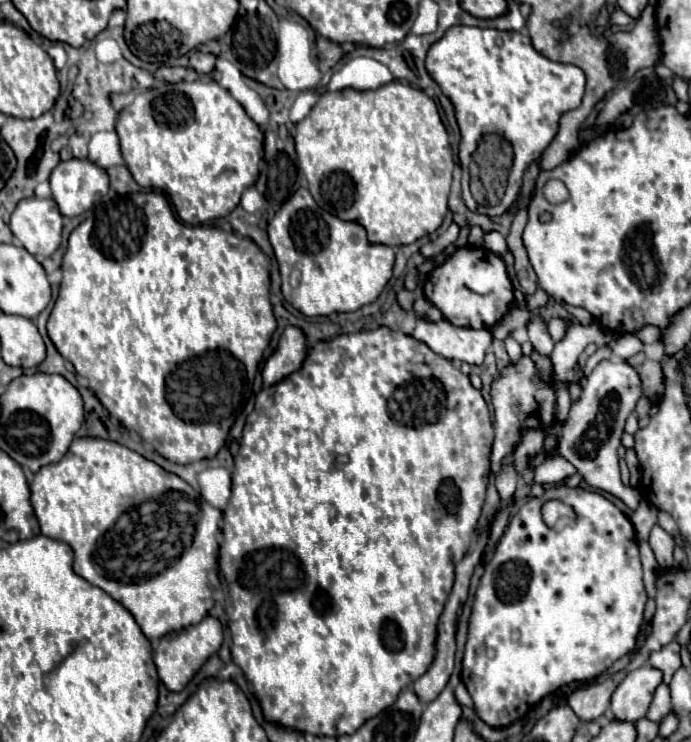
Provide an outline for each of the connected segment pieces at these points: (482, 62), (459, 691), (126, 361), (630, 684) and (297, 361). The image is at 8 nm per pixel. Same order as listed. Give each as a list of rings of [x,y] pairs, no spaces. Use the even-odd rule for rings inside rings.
[[[456,25],[444,33],[426,57],[430,77],[452,99],[460,125],[459,163],[462,167],[462,198],[471,211],[479,205],[470,191],[469,165],[484,135],[498,135],[514,149],[506,193],[499,204],[499,215],[515,203],[528,163],[540,159],[558,129],[560,113],[576,109],[584,95],[584,73],[576,65],[560,65],[532,49],[530,37],[516,31],[496,31]],[[500,39],[500,43],[496,43]]]
[[[460,682],[458,686],[455,688],[455,697],[458,703],[463,706],[466,705],[466,707],[470,707],[471,709],[474,709],[474,704],[472,701],[472,698],[469,696],[466,687],[464,687],[464,683]]]
[[[150,191],[150,193],[132,193],[132,195],[126,195],[126,197],[116,197],[112,203],[106,203],[106,205],[102,205],[100,209],[94,209],[94,211],[70,233],[70,237],[68,237],[68,249],[66,249],[66,255],[64,255],[64,259],[62,259],[62,273],[64,273],[64,279],[62,279],[62,283],[60,283],[60,293],[58,293],[58,299],[56,299],[56,303],[54,303],[54,309],[52,309],[52,313],[50,313],[50,319],[48,319],[48,335],[50,335],[52,343],[56,345],[56,349],[62,353],[62,357],[66,357],[66,359],[74,365],[76,373],[88,379],[90,389],[96,393],[96,397],[100,399],[100,403],[110,411],[110,415],[116,417],[126,429],[136,431],[136,433],[138,433],[144,441],[148,441],[162,457],[170,459],[172,463],[192,463],[192,461],[200,461],[200,459],[212,459],[212,457],[216,457],[216,453],[220,451],[220,447],[226,443],[228,431],[230,431],[230,427],[234,425],[234,415],[236,415],[236,407],[238,407],[236,397],[242,397],[244,381],[246,381],[246,371],[252,371],[252,381],[254,381],[254,375],[256,375],[256,371],[258,371],[258,367],[260,367],[260,361],[262,361],[262,357],[264,357],[264,349],[268,347],[270,337],[272,337],[272,333],[274,333],[274,329],[276,329],[276,319],[274,319],[272,305],[270,305],[270,273],[268,273],[268,271],[270,271],[268,257],[262,253],[262,249],[260,249],[252,239],[248,239],[248,237],[236,237],[234,233],[224,233],[224,231],[220,231],[220,229],[216,229],[216,227],[190,227],[190,225],[182,225],[182,223],[174,217],[168,199],[166,199],[164,195],[160,195],[160,193]]]
[[[650,665],[630,671],[612,695],[612,713],[622,721],[636,723],[646,715],[656,687],[662,683],[662,671]]]
[[[286,327],[280,337],[276,353],[262,367],[262,381],[266,387],[280,383],[290,373],[302,367],[306,359],[306,337],[298,327]]]

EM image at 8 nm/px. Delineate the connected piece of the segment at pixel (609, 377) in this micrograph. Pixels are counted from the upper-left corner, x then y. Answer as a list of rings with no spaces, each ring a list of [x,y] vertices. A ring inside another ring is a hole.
[[[608,359],[600,361],[596,369],[588,375],[580,401],[572,405],[566,425],[560,427],[556,423],[552,429],[546,431],[558,437],[556,453],[564,455],[590,487],[598,487],[598,489],[612,493],[614,497],[622,499],[630,509],[636,509],[642,497],[638,489],[624,485],[620,479],[618,447],[620,447],[620,439],[624,433],[626,417],[634,411],[640,397],[642,397],[642,379],[636,367],[632,367],[624,359],[622,361],[608,361]]]

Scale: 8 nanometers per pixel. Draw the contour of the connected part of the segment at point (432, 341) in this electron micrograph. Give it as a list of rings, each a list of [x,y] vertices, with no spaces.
[[[418,319],[412,337],[426,343],[444,359],[466,361],[470,365],[482,365],[486,349],[492,343],[492,335],[488,329],[476,331],[470,327],[456,327],[446,319],[438,323]]]

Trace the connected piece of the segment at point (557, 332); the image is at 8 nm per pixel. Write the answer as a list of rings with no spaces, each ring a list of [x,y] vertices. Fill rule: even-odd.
[[[556,317],[556,319],[548,321],[548,331],[550,331],[550,335],[552,335],[554,341],[560,341],[566,335],[566,327],[568,327],[568,319]]]

